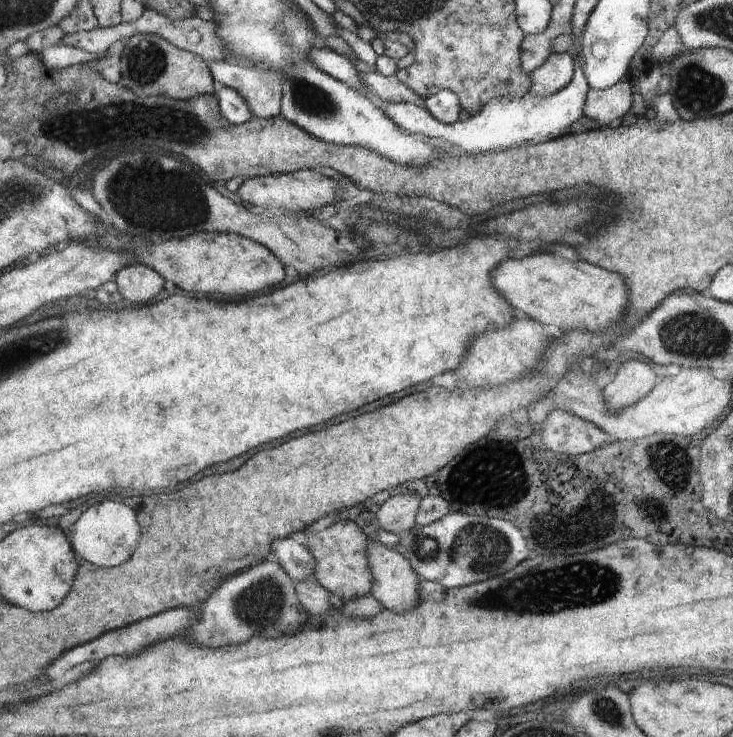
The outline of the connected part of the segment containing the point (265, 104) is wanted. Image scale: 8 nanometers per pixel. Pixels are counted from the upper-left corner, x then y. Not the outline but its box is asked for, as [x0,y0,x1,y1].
[210,61,286,119]

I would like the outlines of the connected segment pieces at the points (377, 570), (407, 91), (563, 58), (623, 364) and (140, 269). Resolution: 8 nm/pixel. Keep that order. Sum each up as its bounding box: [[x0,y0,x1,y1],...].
[[368,540,421,614],[360,69,423,104],[530,53,576,96],[601,359,658,411],[116,262,165,304]]

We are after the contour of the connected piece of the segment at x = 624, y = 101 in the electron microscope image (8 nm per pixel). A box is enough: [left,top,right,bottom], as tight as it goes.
[582,80,633,125]

